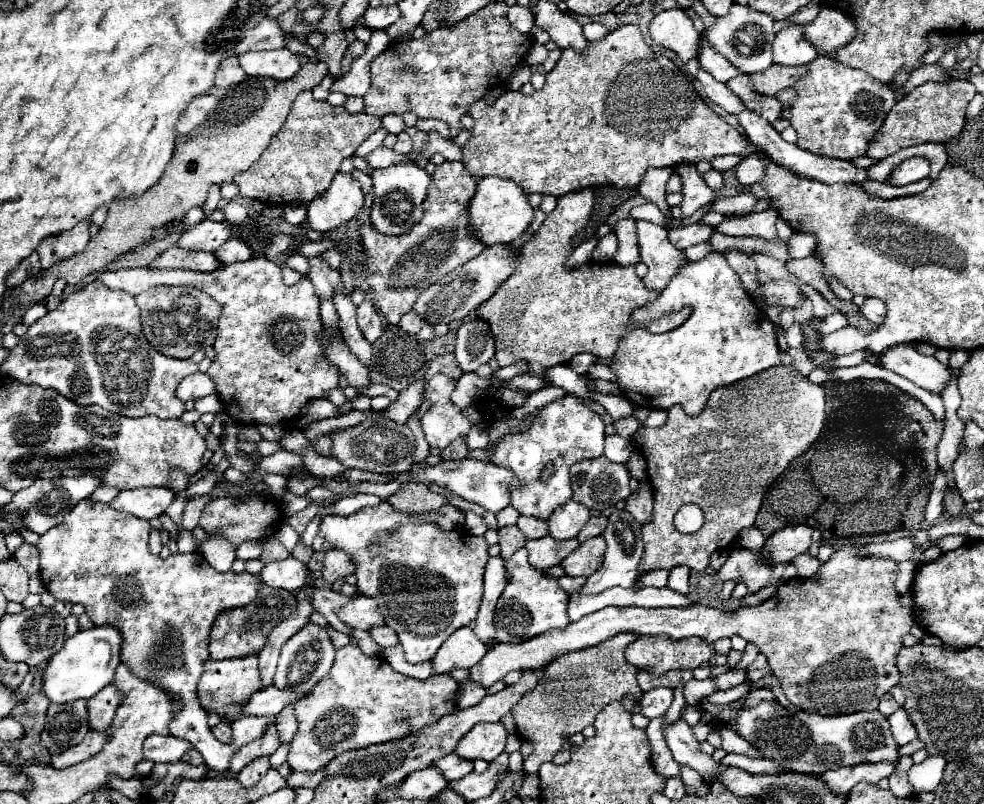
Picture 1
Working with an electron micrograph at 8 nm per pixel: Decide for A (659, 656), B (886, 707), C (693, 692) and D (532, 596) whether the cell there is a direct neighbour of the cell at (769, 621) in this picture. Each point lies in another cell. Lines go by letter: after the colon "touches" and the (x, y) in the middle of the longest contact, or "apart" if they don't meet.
A: touches (677, 639)
B: touches (880, 698)
C: apart
D: touches (536, 635)

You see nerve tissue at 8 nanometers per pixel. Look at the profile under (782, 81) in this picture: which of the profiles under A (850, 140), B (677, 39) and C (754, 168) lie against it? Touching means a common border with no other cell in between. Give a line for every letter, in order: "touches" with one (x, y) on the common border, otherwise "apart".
A: touches (802, 76)
B: apart
C: apart

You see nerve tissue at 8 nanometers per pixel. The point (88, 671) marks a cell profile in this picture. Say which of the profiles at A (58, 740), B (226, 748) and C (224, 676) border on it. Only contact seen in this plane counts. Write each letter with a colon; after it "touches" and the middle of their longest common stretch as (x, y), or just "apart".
A: touches (68, 701)
B: touches (120, 633)
C: apart

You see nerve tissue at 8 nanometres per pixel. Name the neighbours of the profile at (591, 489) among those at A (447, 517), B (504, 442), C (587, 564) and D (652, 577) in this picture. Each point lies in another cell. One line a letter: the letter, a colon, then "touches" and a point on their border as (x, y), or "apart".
A: apart
B: touches (572, 465)
C: apart
D: apart

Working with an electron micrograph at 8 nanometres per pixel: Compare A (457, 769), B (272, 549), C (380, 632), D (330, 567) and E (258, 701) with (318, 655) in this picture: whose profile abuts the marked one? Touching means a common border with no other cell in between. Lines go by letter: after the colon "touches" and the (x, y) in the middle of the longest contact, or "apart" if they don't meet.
A: apart
B: apart
C: apart
D: apart
E: touches (288, 689)

